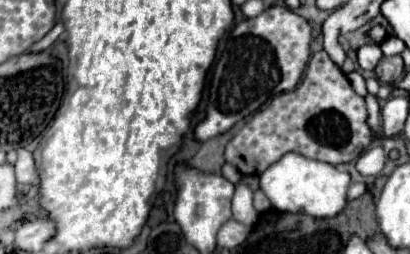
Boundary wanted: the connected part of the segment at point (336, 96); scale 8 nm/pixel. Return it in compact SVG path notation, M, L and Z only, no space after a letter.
M319 50L311 56L297 88L277 94L227 142L225 160L241 174L251 176L265 172L287 152L329 164L345 164L357 160L371 144L371 138L365 100L355 94L347 76L329 54Z

